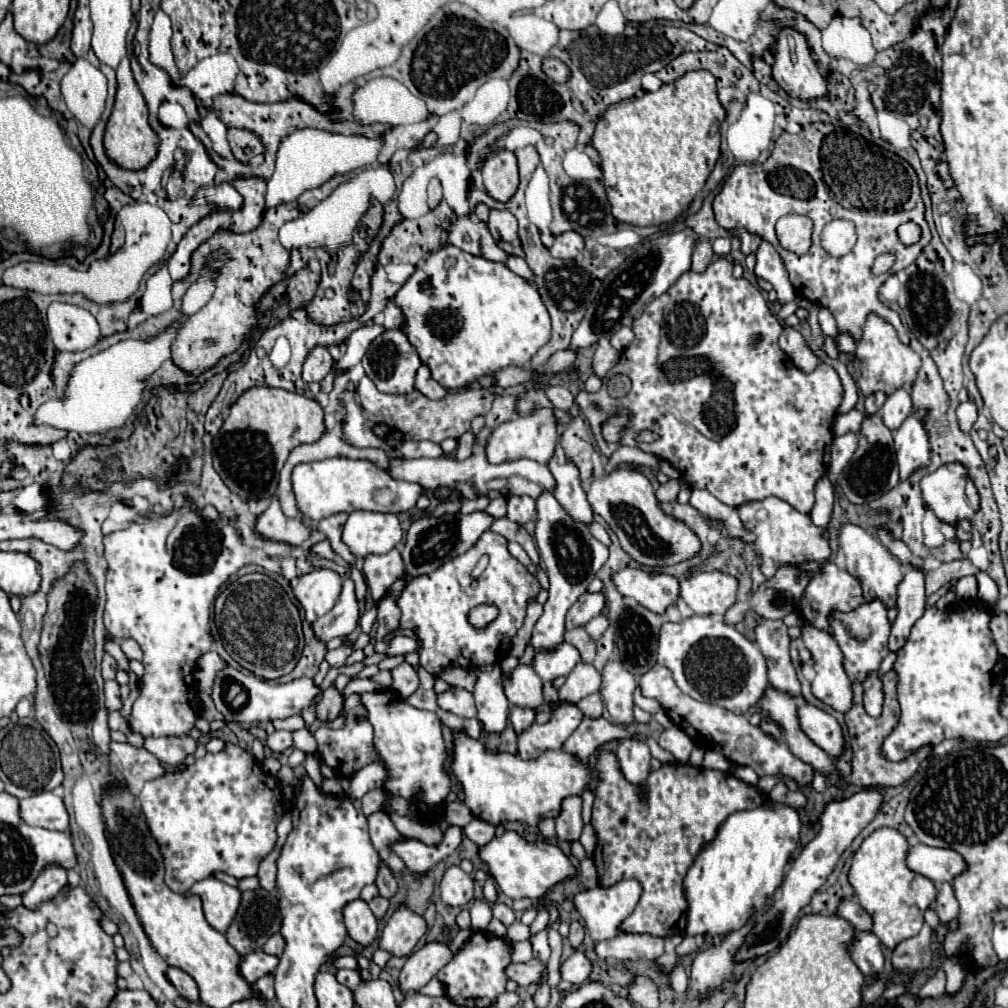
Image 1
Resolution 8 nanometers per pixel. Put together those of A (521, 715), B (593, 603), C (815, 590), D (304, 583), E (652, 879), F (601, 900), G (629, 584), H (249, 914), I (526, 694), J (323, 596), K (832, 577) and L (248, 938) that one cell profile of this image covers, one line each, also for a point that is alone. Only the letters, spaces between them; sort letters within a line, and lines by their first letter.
A
B
C K
D J
E
F
G
H L
I

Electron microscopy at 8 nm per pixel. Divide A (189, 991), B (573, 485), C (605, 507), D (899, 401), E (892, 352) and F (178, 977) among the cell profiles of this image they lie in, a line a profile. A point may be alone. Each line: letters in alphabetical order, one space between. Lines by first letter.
A F
B
C
D
E

